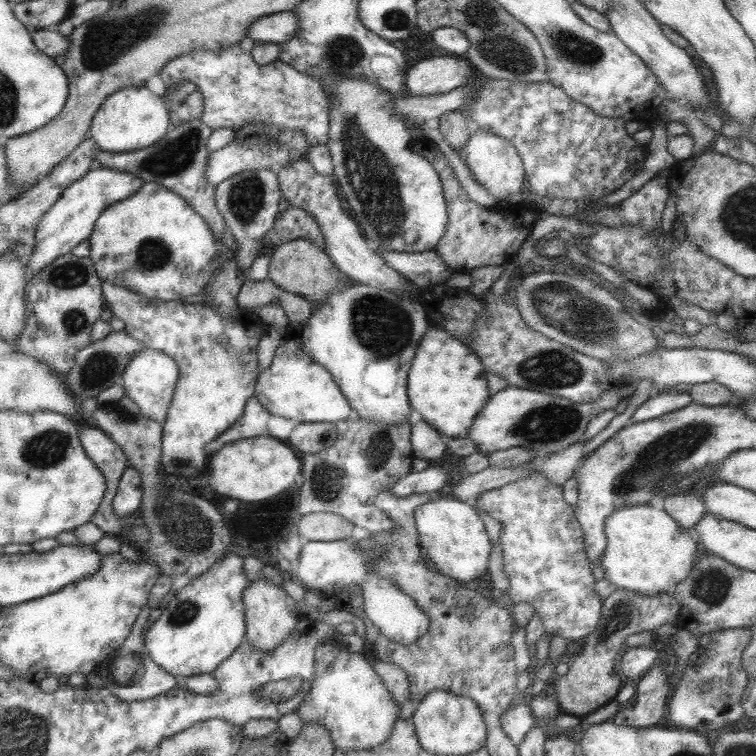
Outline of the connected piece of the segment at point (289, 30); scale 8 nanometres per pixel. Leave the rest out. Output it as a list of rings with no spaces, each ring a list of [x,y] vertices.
[[[293,11],[279,12],[257,18],[248,27],[245,36],[256,42],[273,42],[274,44],[289,41],[295,37],[297,18]]]

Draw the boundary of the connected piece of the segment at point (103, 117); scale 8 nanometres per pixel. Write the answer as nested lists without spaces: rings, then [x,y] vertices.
[[[128,86],[110,94],[92,119],[89,134],[100,151],[130,153],[154,145],[170,128],[168,104],[164,97],[155,95],[146,86]]]

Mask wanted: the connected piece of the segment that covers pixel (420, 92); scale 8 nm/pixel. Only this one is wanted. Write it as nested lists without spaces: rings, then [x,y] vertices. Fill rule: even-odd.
[[[455,55],[436,56],[408,67],[404,79],[405,92],[414,96],[434,96],[470,82],[476,69],[464,56],[452,56]]]

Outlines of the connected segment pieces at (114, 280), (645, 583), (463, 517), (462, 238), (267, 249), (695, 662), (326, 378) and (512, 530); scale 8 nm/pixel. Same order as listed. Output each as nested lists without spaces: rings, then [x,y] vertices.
[[[143,184],[131,197],[115,202],[104,210],[88,240],[91,246],[88,257],[103,284],[114,284],[149,299],[180,302],[186,296],[200,294],[204,292],[208,279],[212,279],[212,274],[219,270],[216,239],[208,223],[181,195],[156,184]]]
[[[652,503],[648,505],[636,505],[636,506],[627,506],[624,508],[619,508],[612,512],[611,515],[608,515],[608,518],[605,522],[605,537],[607,538],[607,545],[605,551],[601,558],[597,561],[604,570],[604,579],[611,582],[613,585],[616,585],[618,589],[629,590],[632,592],[637,592],[641,595],[654,596],[660,593],[668,593],[676,586],[677,582],[683,581],[687,577],[687,574],[690,572],[694,561],[697,559],[701,549],[700,544],[692,530],[686,530],[679,525],[679,522],[676,522],[663,508],[660,508],[659,503]]]
[[[444,492],[439,500],[416,507],[414,516],[419,546],[435,564],[437,572],[465,585],[488,573],[492,544],[471,502],[460,502]]]
[[[421,137],[413,141],[413,146],[421,156],[428,160],[439,175],[443,195],[448,204],[448,224],[444,234],[436,243],[434,250],[441,260],[455,270],[470,271],[479,266],[500,266],[512,263],[522,242],[531,234],[536,222],[540,219],[541,210],[528,206],[523,200],[515,204],[509,212],[482,207],[476,204],[468,193],[456,182],[454,170],[430,139]]]
[[[288,206],[284,212],[279,213],[276,224],[263,234],[262,248],[257,256],[271,255],[277,246],[296,239],[308,239],[321,248],[325,245],[322,243],[320,227],[314,222],[312,214]]]
[[[750,628],[724,630],[698,637],[698,648],[686,662],[684,677],[667,701],[668,718],[677,729],[715,734],[742,718],[742,696],[748,687],[748,673],[742,665],[742,654],[750,644],[750,638]]]
[[[294,339],[284,340],[274,353],[270,366],[261,370],[255,384],[255,397],[271,416],[282,416],[298,422],[346,421],[352,412],[348,399],[342,394],[332,375],[320,366]]]
[[[532,473],[492,492],[481,494],[477,505],[501,524],[499,543],[503,554],[503,571],[507,574],[507,594],[514,603],[532,604],[546,634],[578,641],[594,632],[600,622],[603,600],[595,591],[592,564],[584,550],[583,534],[574,518],[575,510],[562,496],[562,487],[552,484],[543,474]]]

